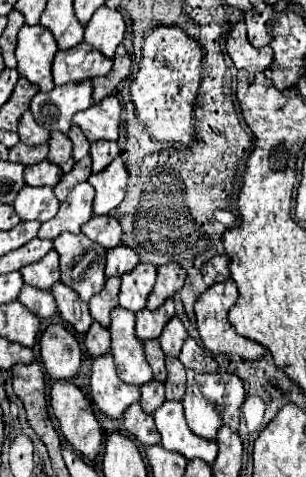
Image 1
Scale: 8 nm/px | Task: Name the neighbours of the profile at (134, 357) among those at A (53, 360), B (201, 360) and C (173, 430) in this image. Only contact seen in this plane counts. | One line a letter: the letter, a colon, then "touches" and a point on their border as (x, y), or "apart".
A: apart
B: apart
C: apart

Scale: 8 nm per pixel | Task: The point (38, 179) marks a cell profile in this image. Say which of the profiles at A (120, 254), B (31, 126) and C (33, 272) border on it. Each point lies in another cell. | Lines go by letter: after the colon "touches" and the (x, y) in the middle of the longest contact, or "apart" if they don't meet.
A: apart
B: apart
C: apart

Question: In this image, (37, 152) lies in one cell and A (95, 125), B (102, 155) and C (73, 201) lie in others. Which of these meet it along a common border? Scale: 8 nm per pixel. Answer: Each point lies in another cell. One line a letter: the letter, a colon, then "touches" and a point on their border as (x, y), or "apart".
A: apart
B: apart
C: apart

